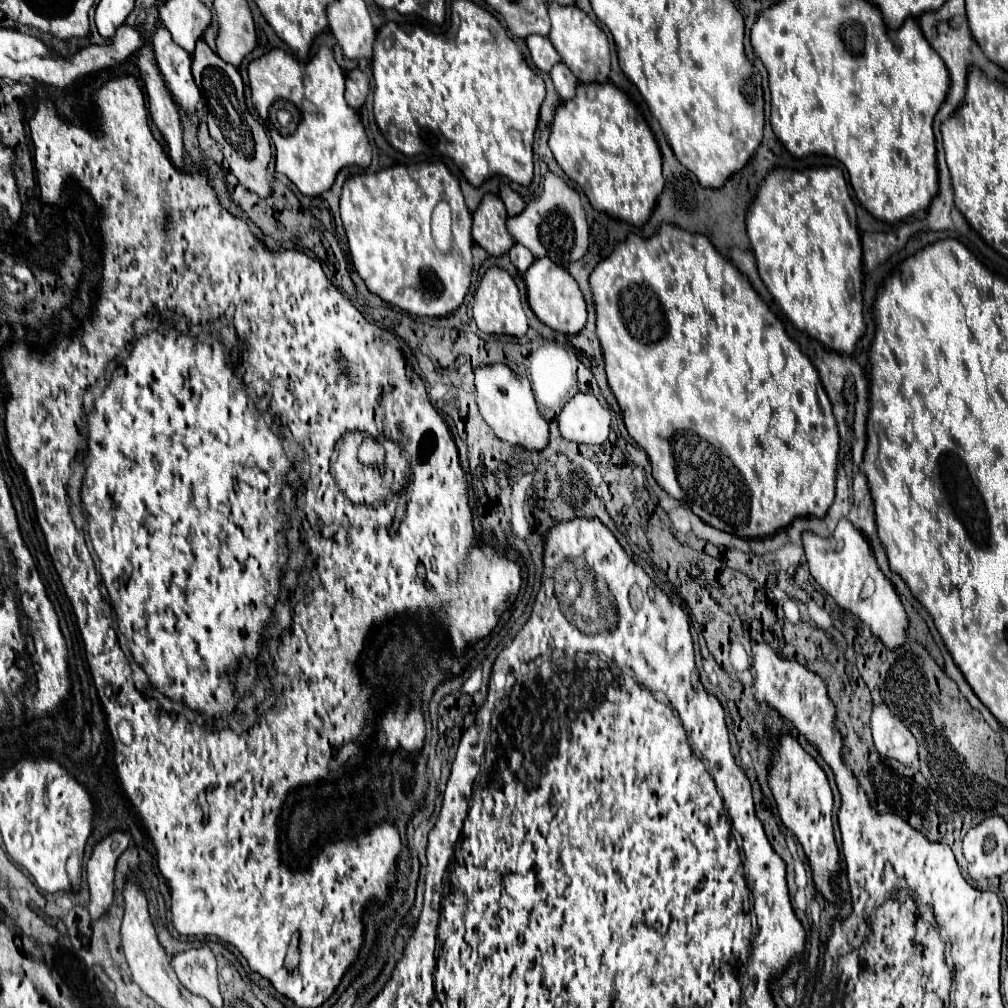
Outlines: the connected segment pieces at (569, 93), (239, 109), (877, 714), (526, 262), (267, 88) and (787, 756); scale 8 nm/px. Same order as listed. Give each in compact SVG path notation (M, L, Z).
M557 63L551 69L549 75L551 75L553 85L555 85L555 89L557 89L557 93L559 93L559 97L563 101L567 101L567 99L571 99L575 95L575 89L577 89L579 81L577 81L577 77L571 73L571 69L565 63Z
M203 39L197 41L191 69L201 93L201 101L205 101L205 107L207 107L209 135L223 147L223 155L229 169L235 173L235 177L245 189L257 193L259 197L269 197L273 193L271 181L267 179L267 167L271 161L271 145L263 127L255 119L251 119L247 111L245 89L243 89L239 71L227 61L223 61L215 51L211 51Z
M873 703L871 731L875 747L881 755L897 759L903 765L917 765L917 741L911 731L891 715L885 703Z
M519 243L509 251L509 257L511 257L511 263L517 267L519 273L525 273L531 267L531 263L535 261L535 257L531 255L531 251L527 247L519 245Z
M321 47L317 55L309 63L297 63L289 53L281 49L271 49L261 59L253 61L249 65L249 81L251 81L251 93L253 103L259 111L259 119L269 131L273 145L275 145L275 157L277 157L277 173L283 173L291 179L291 183L303 193L303 195L321 195L335 183L337 173L343 167L357 165L357 167L369 167L371 163L371 145L365 133L365 127L359 119L359 115L347 105L343 93L345 93L345 73L335 63L333 53L327 47Z
M791 735L779 737L777 741L777 749L773 753L773 761L769 767L769 787L779 805L779 813L785 827L799 839L799 843L807 853L817 889L827 901L835 903L837 897L833 895L835 885L831 883L831 877L841 871L841 859L839 859L837 843L833 839L835 805L833 805L831 787L823 769L815 763L811 755L803 751L803 747Z

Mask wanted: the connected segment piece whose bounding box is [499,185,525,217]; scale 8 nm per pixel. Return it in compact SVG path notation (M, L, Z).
M501 185L501 191L499 191L499 197L503 199L503 203L505 203L505 207L507 207L507 213L509 213L509 217L515 217L515 215L519 215L521 211L523 211L523 207L525 207L525 203L523 203L523 199L509 187L509 185Z

